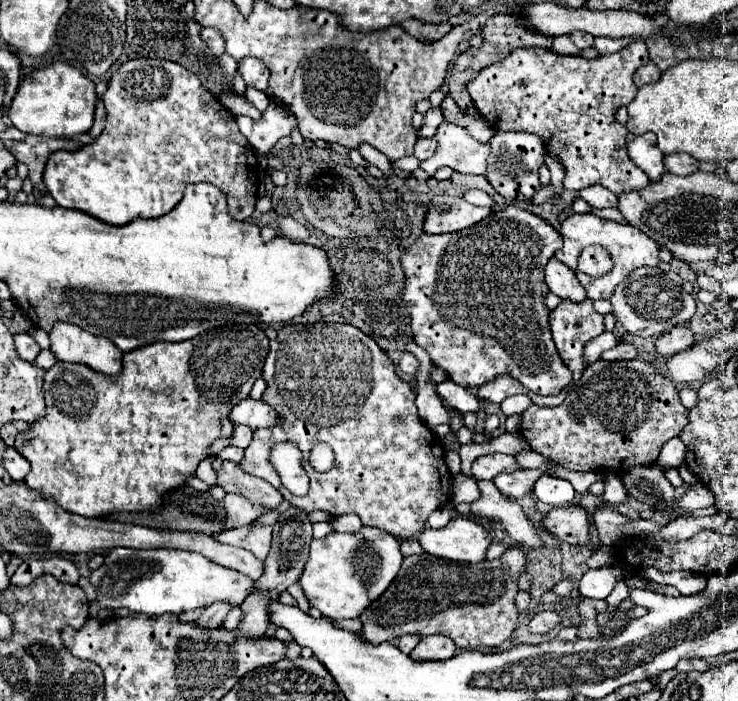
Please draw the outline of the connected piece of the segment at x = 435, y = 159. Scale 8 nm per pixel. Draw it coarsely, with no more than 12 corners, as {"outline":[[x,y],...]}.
{"outline":[[454,122],[436,130],[436,152],[420,162],[430,176],[442,166],[486,174],[490,144]]}

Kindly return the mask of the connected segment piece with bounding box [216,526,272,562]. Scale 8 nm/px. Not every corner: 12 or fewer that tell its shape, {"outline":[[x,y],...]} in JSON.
{"outline":[[244,526],[216,540],[250,550],[258,560],[270,552],[272,526]]}

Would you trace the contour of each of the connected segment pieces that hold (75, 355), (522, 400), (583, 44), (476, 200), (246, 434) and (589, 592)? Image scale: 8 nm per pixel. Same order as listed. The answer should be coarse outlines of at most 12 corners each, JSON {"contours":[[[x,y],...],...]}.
{"contours":[[[56,322],[50,350],[114,376],[122,352],[76,324]],[[510,396],[500,404],[506,416],[522,414],[532,400]],[[586,32],[568,34],[572,42],[584,50],[590,48],[594,36]],[[466,190],[462,198],[470,204],[492,208],[482,190]],[[236,426],[228,438],[232,446],[246,448],[252,440],[248,426]],[[618,566],[588,570],[578,590],[584,598],[606,598],[624,572]]]}

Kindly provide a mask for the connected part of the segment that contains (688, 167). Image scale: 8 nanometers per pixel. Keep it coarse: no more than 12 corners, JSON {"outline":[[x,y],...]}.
{"outline":[[682,152],[664,156],[666,170],[688,176],[698,160]]}

